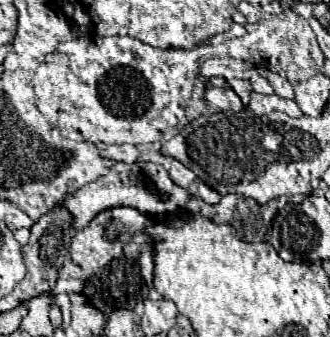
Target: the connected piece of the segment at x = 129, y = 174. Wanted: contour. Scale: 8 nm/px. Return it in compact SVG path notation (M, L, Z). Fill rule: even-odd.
M115 162L109 170L109 174L81 186L75 194L71 194L65 200L65 206L69 208L73 216L73 228L81 230L87 226L87 222L99 214L105 208L115 208L115 206L129 206L139 210L143 216L155 216L155 214L167 214L183 208L189 202L187 190L177 186L167 170L163 166L151 164L151 162L135 162L135 164L125 164L125 162Z

